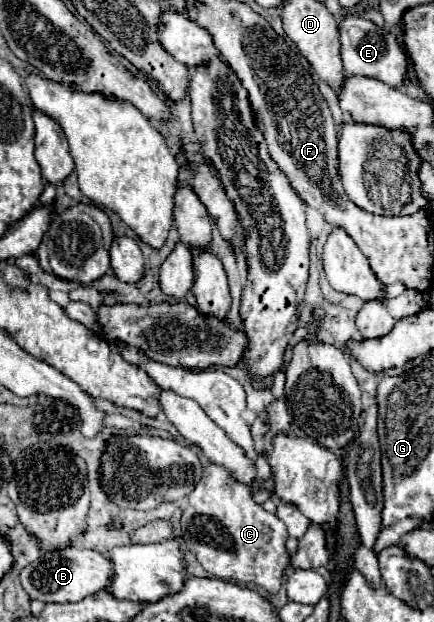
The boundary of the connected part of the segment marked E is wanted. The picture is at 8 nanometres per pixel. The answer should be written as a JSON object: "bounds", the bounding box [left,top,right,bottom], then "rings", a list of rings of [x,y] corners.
{"bounds":[341,16,407,88],"rings":[[[345,16],[341,24],[341,58],[347,76],[375,78],[393,88],[401,88],[407,78],[407,56],[397,36],[359,16]]]}

